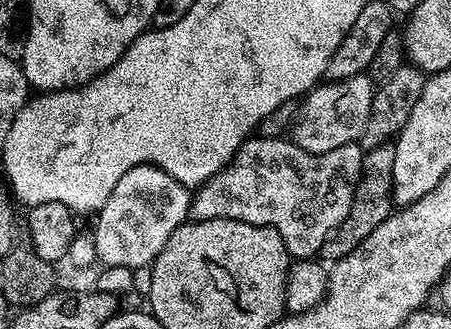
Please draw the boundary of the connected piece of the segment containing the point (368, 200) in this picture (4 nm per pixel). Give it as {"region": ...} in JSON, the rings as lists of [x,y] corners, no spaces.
{"region":[[[387,144],[377,146],[365,151],[362,155],[362,175],[358,181],[358,186],[354,190],[352,208],[348,212],[345,220],[339,224],[338,229],[330,235],[330,239],[322,245],[321,257],[327,263],[339,262],[344,256],[355,250],[395,209],[394,197],[392,196],[392,168],[394,167],[394,147]]]}

